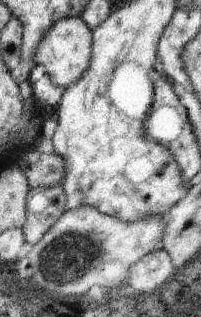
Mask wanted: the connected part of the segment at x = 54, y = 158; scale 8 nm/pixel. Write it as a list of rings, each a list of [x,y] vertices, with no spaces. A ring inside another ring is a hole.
[[[42,153],[36,163],[21,168],[21,171],[31,190],[59,185],[63,182],[65,175],[62,157],[56,153]]]

